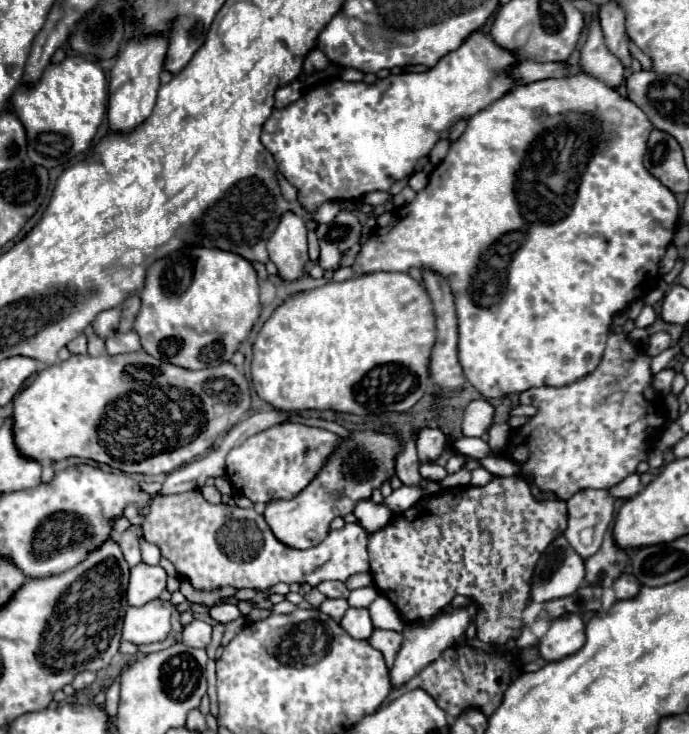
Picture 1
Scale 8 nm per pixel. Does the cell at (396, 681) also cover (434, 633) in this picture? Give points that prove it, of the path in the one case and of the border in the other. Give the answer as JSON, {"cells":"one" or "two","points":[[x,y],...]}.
{"cells":"one","points":[[401,657]]}

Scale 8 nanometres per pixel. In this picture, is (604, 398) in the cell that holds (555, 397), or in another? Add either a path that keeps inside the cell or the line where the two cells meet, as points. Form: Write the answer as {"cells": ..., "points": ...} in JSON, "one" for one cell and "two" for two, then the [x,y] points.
{"cells":"one","points":[[587,388]]}

